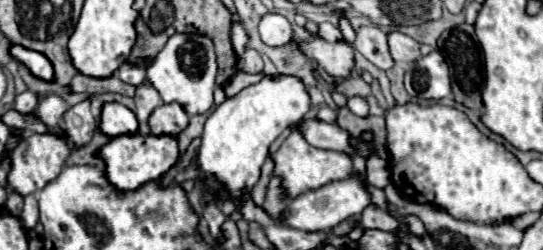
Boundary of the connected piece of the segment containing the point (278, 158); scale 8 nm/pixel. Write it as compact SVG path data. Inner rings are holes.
M292 129L290 137L282 143L282 147L276 153L270 153L270 159L274 161L274 177L280 177L284 181L284 189L288 189L288 197L298 197L300 193L306 193L308 189L318 189L332 181L342 181L344 177L350 177L352 173L352 157L346 153L336 151L322 151L306 143L306 139L300 135L298 129Z

